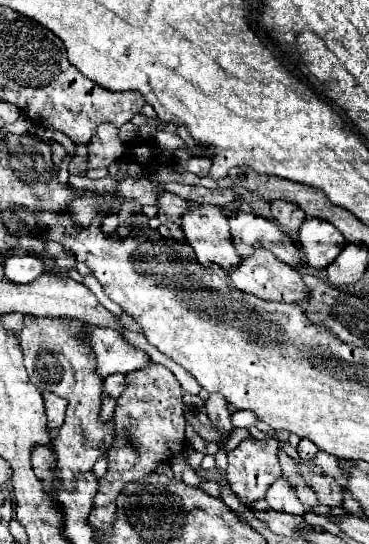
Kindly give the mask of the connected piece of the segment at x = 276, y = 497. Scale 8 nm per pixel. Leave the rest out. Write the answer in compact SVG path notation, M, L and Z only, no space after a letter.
M278 478L266 494L266 502L272 510L276 512L286 512L286 514L294 514L294 516L304 516L306 514L306 506L298 500L296 492L290 488L290 484L284 478Z

